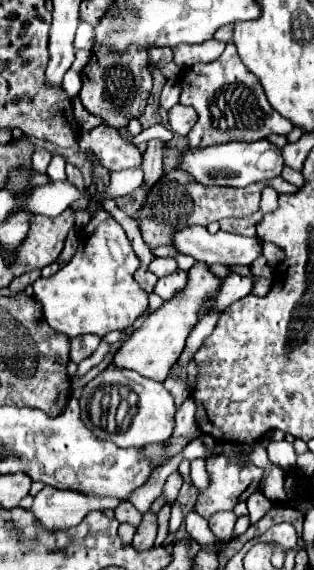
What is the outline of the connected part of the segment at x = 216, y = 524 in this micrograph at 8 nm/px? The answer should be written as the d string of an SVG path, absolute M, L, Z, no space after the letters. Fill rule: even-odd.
M216 512L216 516L212 516L212 520L208 520L210 530L224 542L220 546L210 546L214 552L220 552L226 546L226 540L232 536L234 522L236 522L236 514L234 512Z

